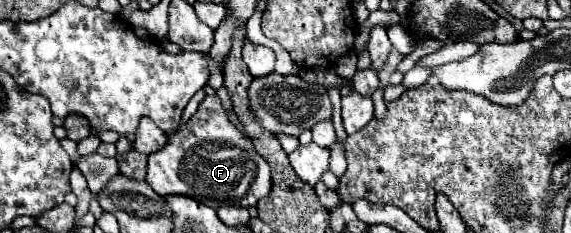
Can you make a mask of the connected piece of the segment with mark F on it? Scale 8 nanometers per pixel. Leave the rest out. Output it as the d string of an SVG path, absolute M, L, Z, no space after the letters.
M217 94L205 96L189 122L171 134L165 148L149 154L147 182L159 196L183 194L211 208L223 204L257 206L261 198L269 196L273 186L269 164L255 152L253 142L229 120Z

